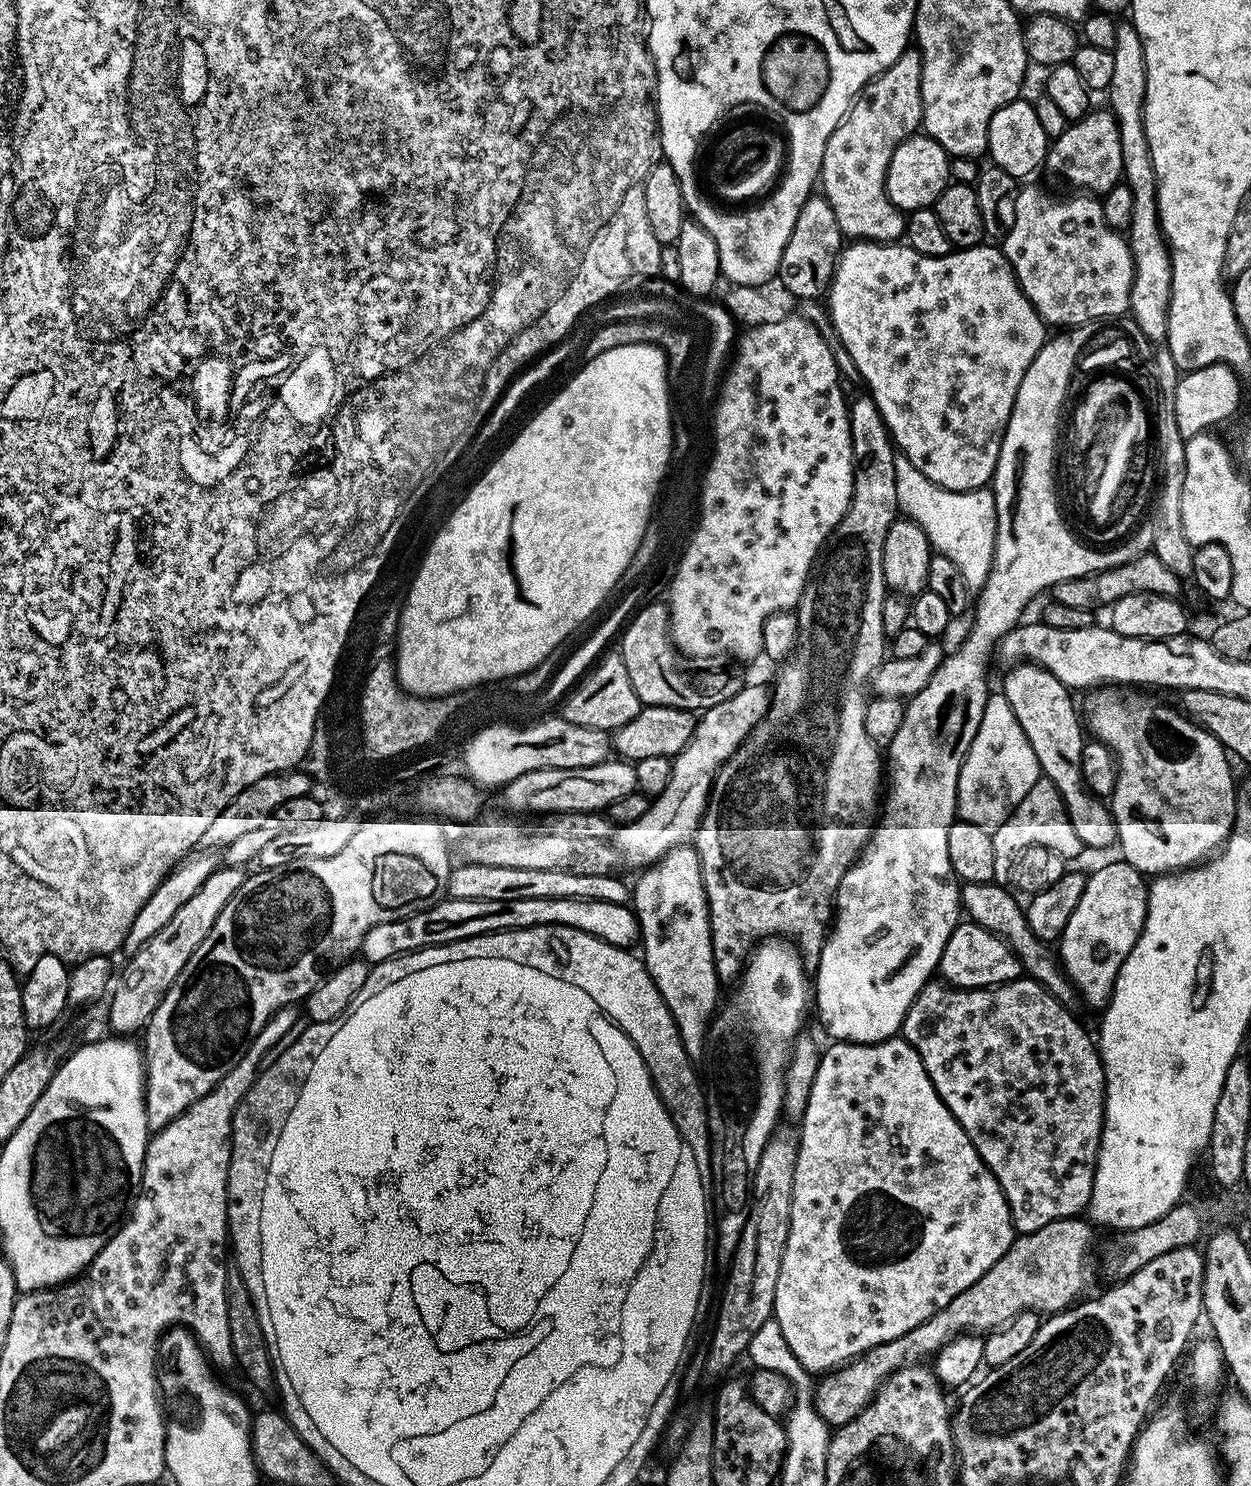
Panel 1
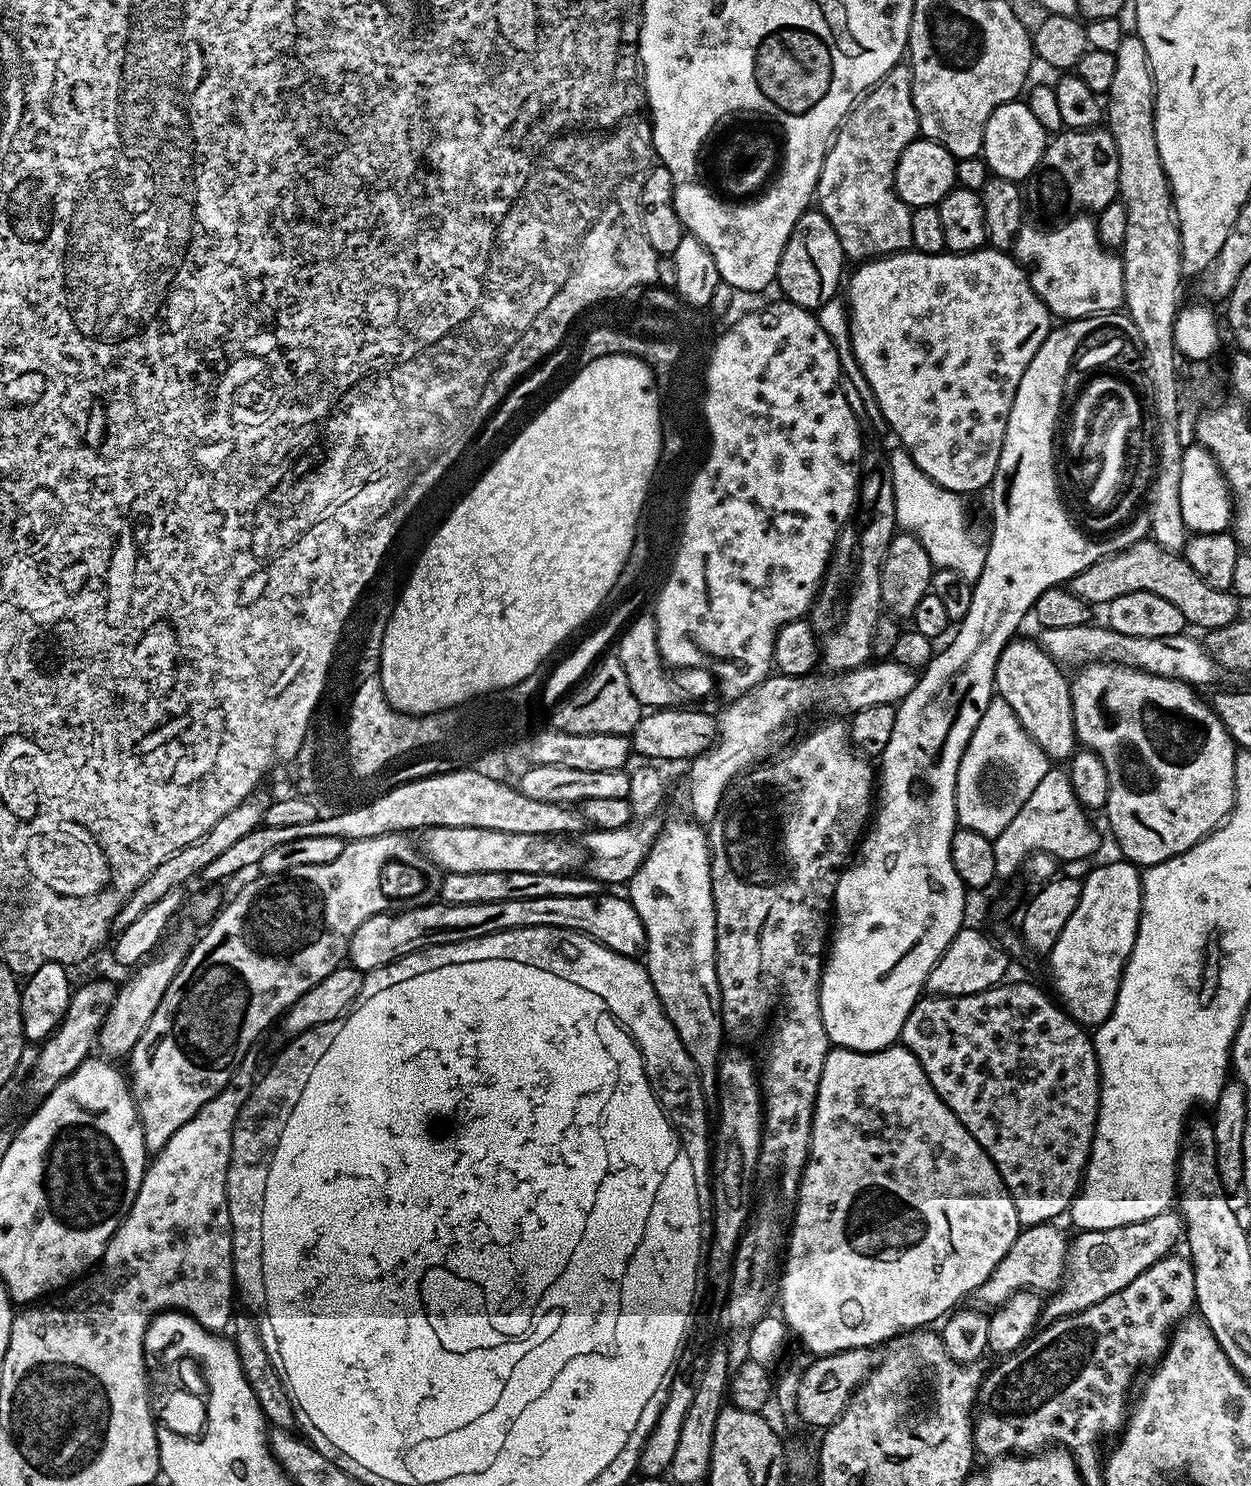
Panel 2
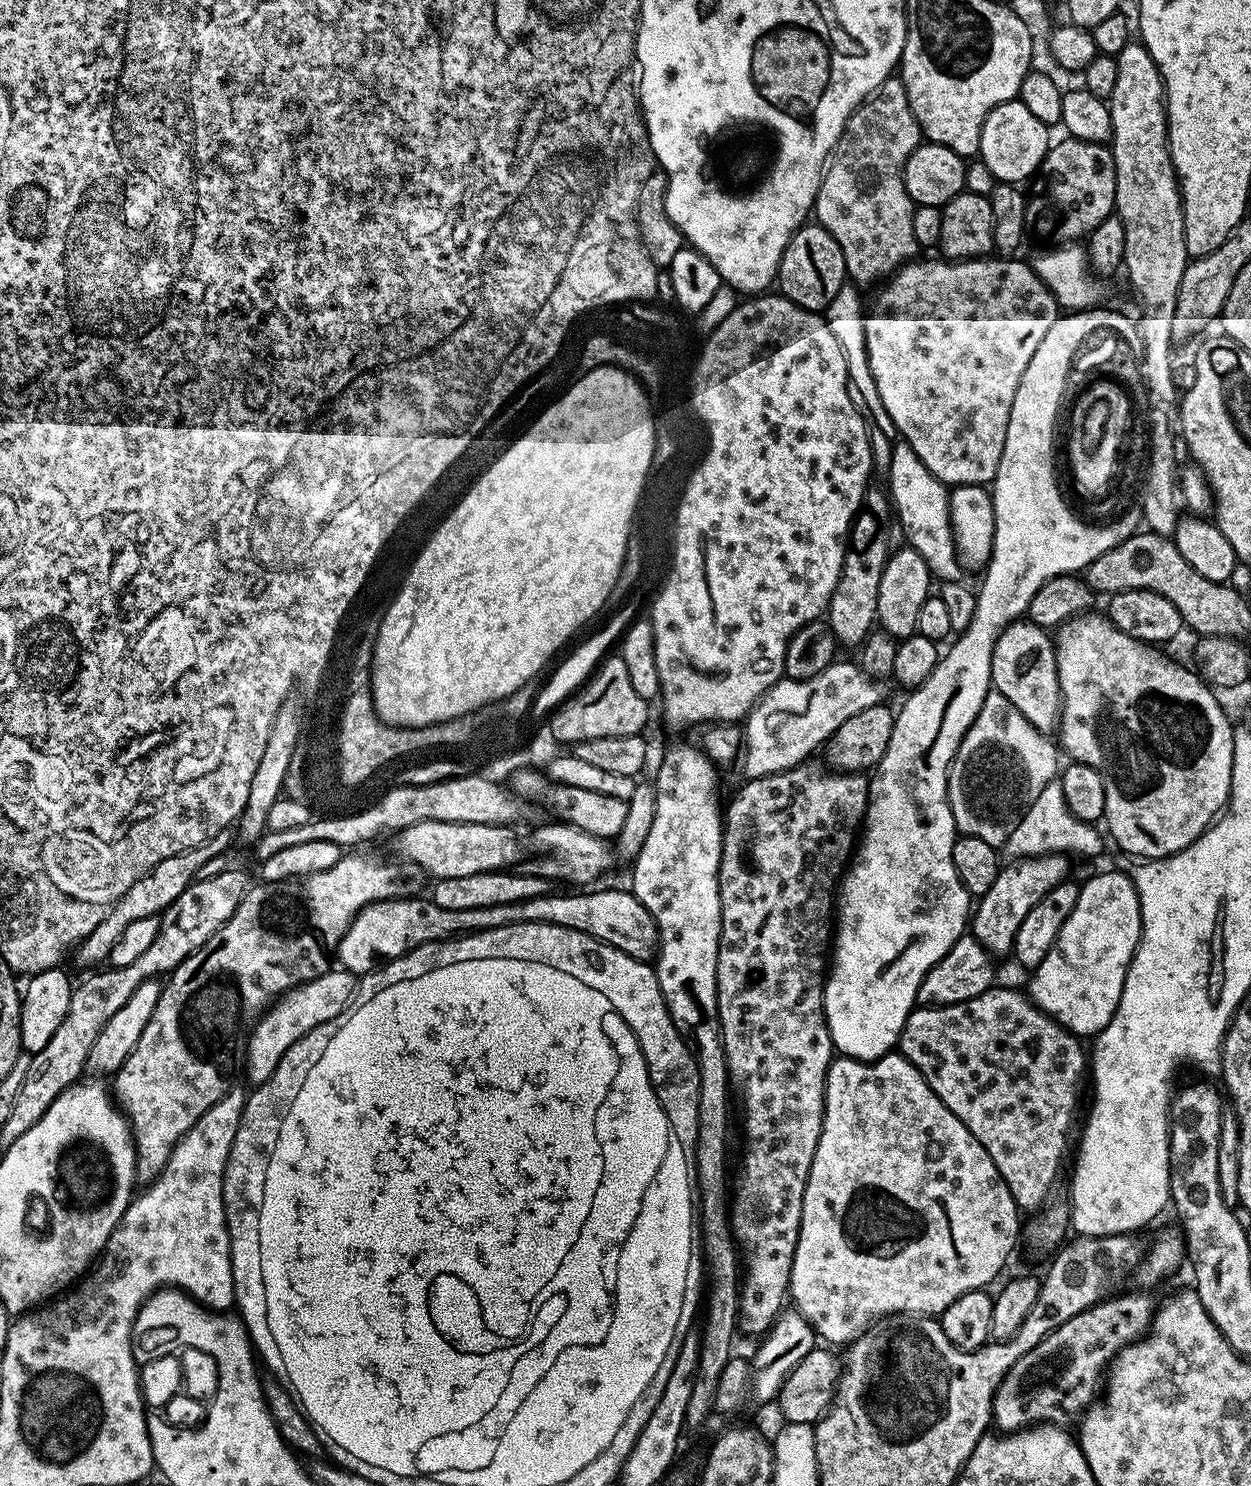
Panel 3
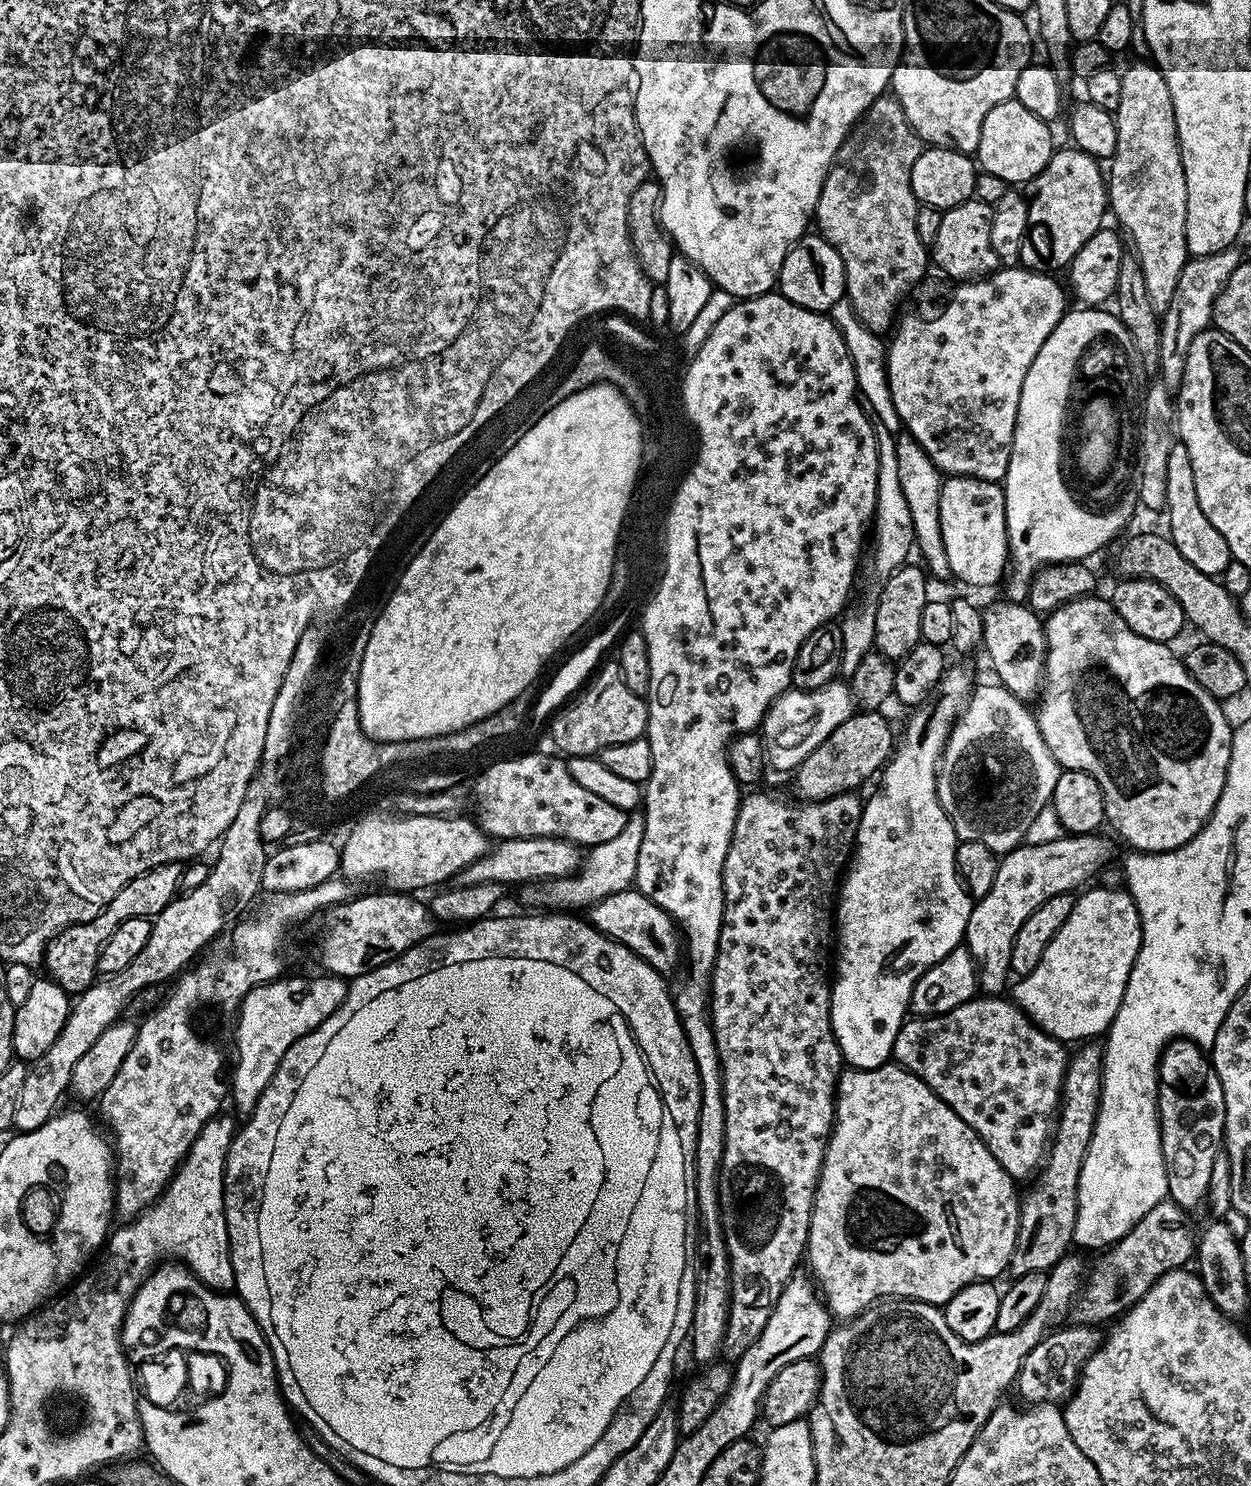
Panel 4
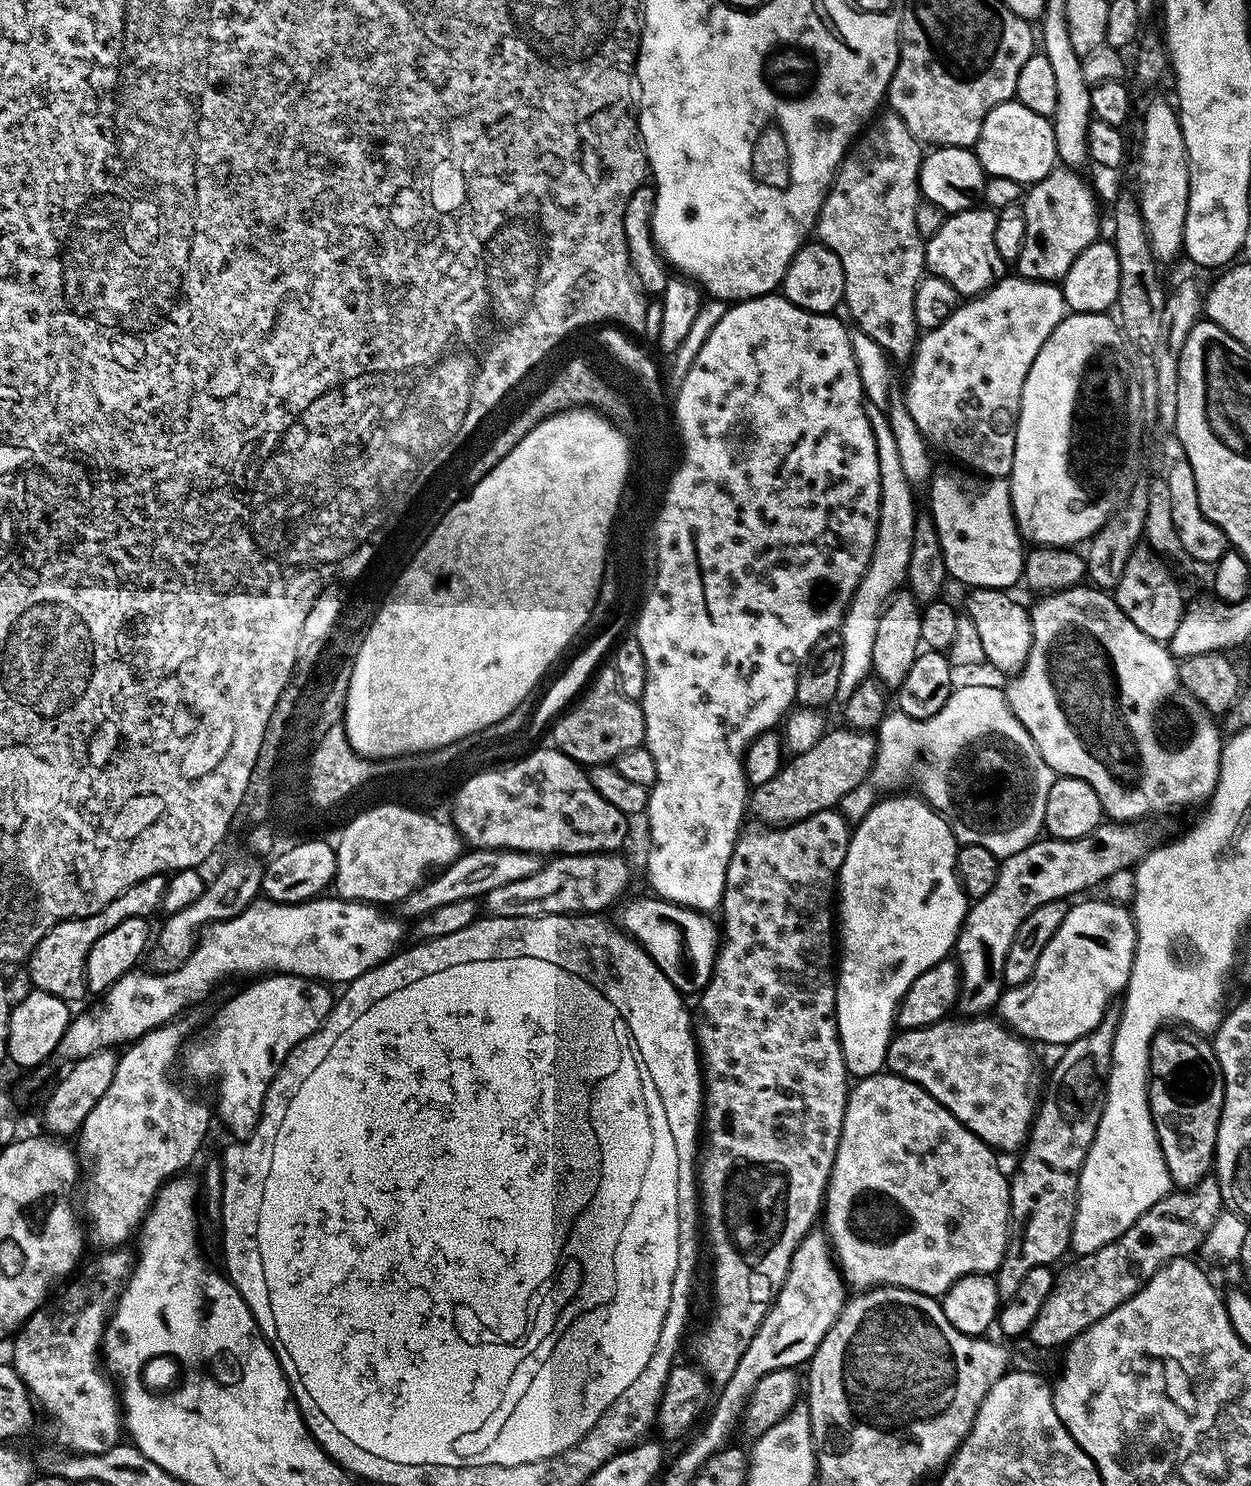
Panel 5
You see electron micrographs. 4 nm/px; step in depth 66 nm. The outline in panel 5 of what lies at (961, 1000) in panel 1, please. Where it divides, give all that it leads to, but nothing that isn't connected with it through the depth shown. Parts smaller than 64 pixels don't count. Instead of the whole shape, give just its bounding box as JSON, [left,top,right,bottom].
[884,1015,1042,1153]

